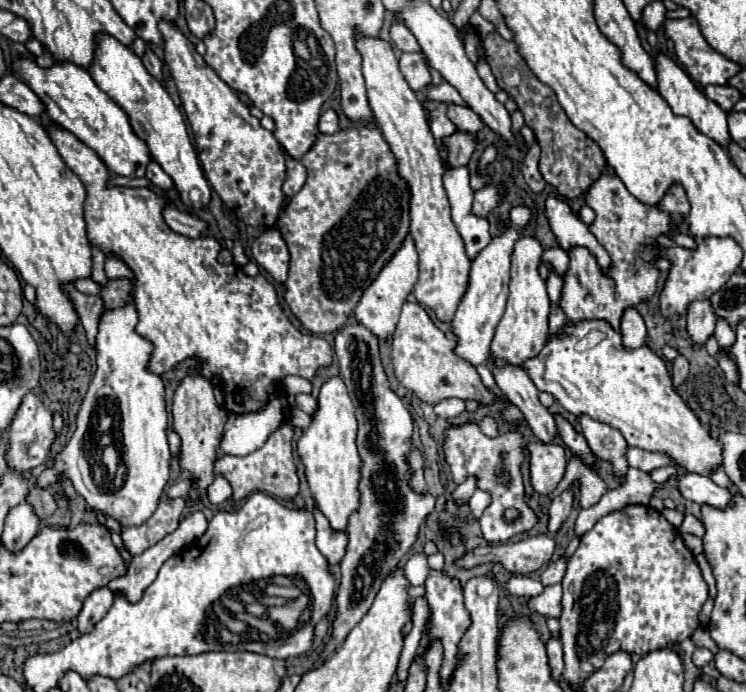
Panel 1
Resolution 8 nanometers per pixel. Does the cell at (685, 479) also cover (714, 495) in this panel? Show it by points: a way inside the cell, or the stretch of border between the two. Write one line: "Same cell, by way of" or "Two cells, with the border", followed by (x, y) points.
Same cell, by way of (699, 485)

